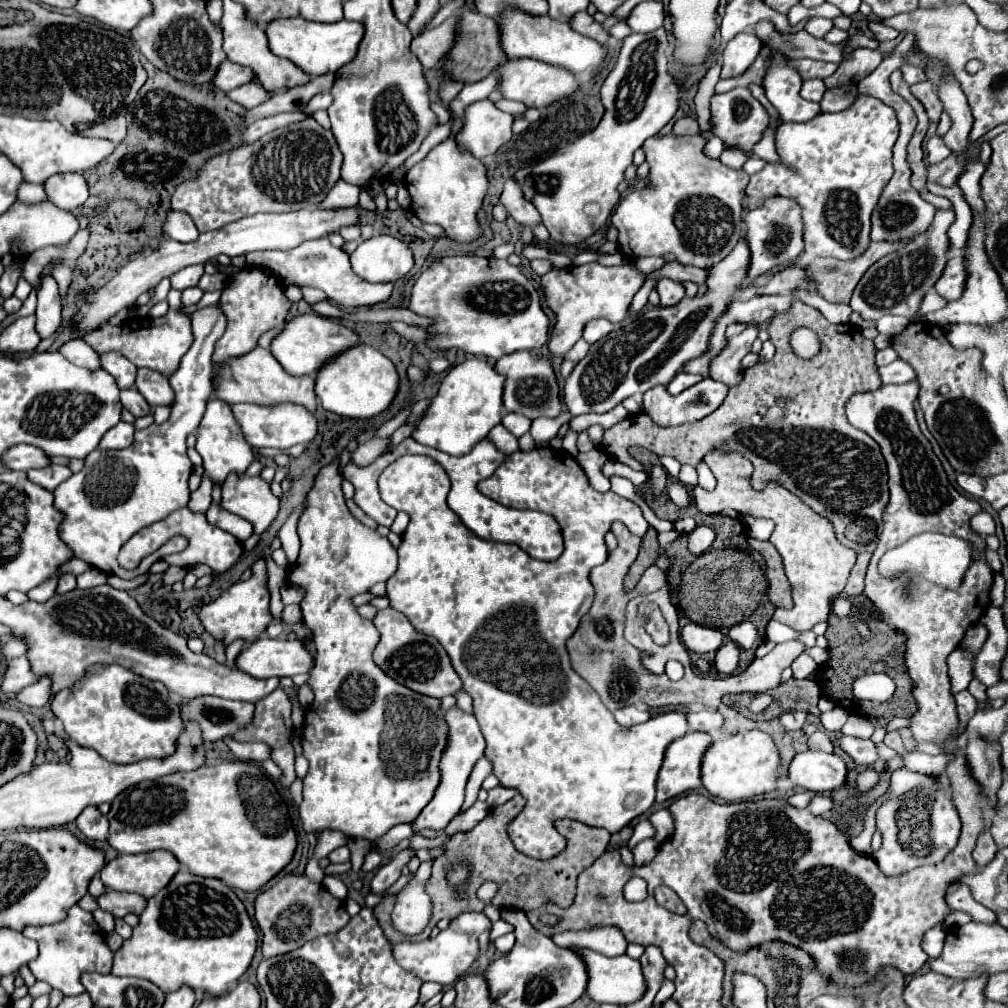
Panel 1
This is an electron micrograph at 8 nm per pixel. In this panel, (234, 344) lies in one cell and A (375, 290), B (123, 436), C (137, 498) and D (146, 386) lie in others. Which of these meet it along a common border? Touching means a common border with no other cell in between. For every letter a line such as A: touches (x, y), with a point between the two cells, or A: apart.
A: touches (267, 271)
B: apart
C: touches (222, 333)
D: apart

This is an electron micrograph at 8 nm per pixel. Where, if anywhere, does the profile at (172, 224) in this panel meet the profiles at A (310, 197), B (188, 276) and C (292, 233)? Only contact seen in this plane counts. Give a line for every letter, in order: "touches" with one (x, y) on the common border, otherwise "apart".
A: touches (190, 217)
B: apart
C: touches (179, 240)

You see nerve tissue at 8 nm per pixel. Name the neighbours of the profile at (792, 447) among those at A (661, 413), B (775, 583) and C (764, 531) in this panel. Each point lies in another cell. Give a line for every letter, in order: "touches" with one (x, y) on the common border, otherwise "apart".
A: touches (685, 423)
B: apart
C: apart

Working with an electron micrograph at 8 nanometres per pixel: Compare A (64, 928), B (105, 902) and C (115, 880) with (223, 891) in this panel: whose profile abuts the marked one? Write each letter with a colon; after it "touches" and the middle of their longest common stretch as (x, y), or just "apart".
A: touches (112, 962)
B: touches (143, 908)
C: touches (165, 884)

